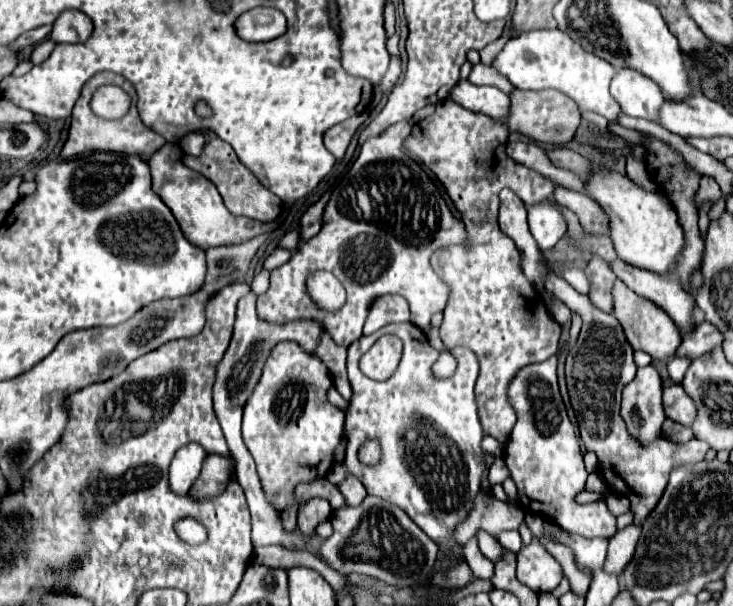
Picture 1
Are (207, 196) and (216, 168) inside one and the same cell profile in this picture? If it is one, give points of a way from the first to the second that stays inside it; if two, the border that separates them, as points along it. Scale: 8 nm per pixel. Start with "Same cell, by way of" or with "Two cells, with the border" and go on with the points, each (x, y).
Two cells, with the border (184, 155), (182, 159), (184, 165), (192, 168), (195, 172), (200, 172), (215, 184), (227, 210), (233, 216), (244, 216), (257, 220)

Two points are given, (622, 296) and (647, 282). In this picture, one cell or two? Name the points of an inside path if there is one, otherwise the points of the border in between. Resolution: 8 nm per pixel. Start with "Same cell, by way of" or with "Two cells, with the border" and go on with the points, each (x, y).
Two cells, with the border (623, 282), (635, 294), (652, 300), (665, 310), (682, 333)

